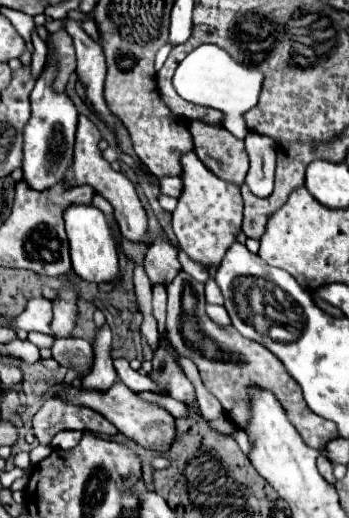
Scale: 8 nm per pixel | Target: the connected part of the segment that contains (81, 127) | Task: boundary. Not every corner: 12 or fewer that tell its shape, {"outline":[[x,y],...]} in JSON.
{"outline":[[79,116],[75,180],[115,208],[121,234],[143,240],[147,212],[133,182],[113,172],[97,126]]}

